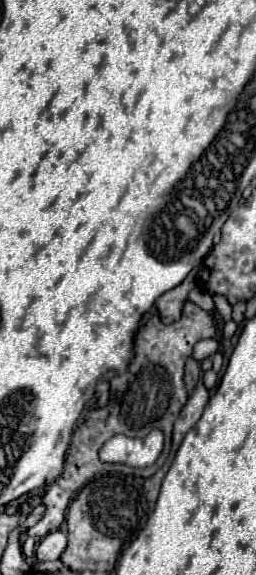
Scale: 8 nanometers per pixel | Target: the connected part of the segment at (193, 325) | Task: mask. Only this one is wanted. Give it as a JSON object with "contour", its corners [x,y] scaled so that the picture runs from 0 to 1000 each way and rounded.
{"contour":[[[727,525],[703,557],[672,563],[633,563],[617,550],[586,553],[570,567],[531,584],[531,619],[500,643],[430,661],[430,703],[367,713],[344,727],[297,741],[273,769],[273,783],[258,790],[250,821],[211,835],[211,842],[180,852],[164,873],[180,873],[180,901],[109,922],[109,932],[172,936],[188,925],[234,918],[258,897],[266,877],[305,863],[320,845],[359,835],[359,828],[398,814],[383,786],[398,772],[445,755],[508,755],[508,758],[570,758],[602,744],[633,744],[664,762],[672,737],[703,720],[734,685],[719,675],[719,630],[750,619],[750,605],[781,588],[828,588],[844,581],[836,553],[820,543],[781,532]]]}

